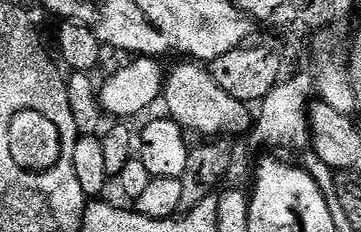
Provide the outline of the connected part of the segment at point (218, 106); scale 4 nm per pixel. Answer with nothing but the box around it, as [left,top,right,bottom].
[163,61,255,137]

